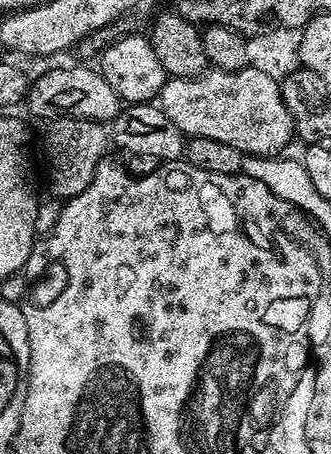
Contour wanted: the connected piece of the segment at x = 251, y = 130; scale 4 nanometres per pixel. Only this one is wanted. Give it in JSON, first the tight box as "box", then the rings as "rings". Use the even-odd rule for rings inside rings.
{"box":[158,67,296,157],"rings":[[[251,67],[235,73],[207,71],[201,77],[170,77],[159,93],[158,105],[164,115],[168,115],[168,119],[172,119],[172,123],[176,123],[178,130],[187,138],[216,139],[251,157],[272,157],[281,154],[281,149],[296,137],[294,120],[282,98],[281,84]]]}

